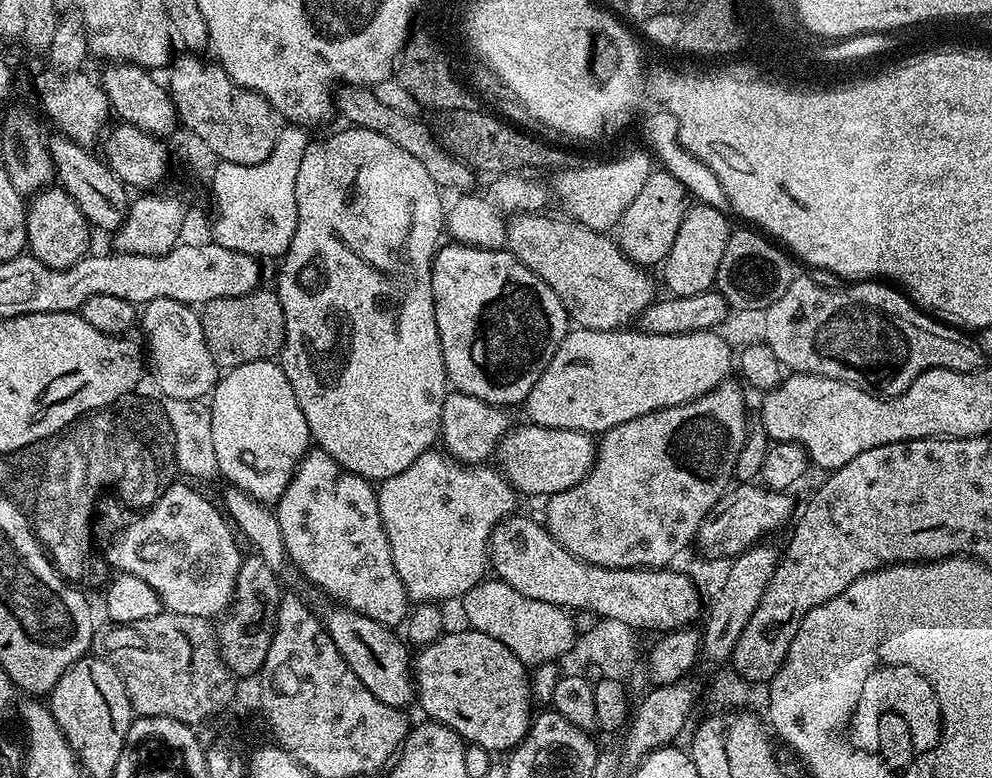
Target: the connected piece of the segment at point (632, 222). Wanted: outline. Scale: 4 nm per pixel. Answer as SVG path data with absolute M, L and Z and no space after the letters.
M652 170L646 178L646 186L642 186L634 202L626 206L626 214L622 214L618 225L618 243L626 258L641 266L663 265L689 207L690 195L686 186L665 170Z

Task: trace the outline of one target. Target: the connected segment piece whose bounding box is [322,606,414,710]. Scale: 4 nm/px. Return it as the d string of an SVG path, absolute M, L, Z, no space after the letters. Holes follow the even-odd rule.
M332 606L328 613L323 613L324 629L330 634L338 654L354 670L358 682L386 706L407 709L414 700L414 668L410 663L410 648L399 635L391 632L383 620L375 620L347 606ZM409 652L409 656L408 656Z

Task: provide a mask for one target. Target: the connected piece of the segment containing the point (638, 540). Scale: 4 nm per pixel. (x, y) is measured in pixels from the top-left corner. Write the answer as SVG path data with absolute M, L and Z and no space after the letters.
M731 382L719 384L714 388L678 406L669 408L659 408L645 416L634 418L630 422L622 422L614 426L608 432L599 437L596 445L596 460L592 463L591 470L584 475L582 480L570 486L570 490L559 492L547 497L544 508L543 519L546 521L548 533L554 537L570 554L574 554L580 560L585 560L587 564L597 564L603 568L663 568L671 565L672 559L683 550L687 544L691 545L696 538L696 532L700 529L700 523L708 517L708 512L714 505L724 497L729 491L736 475L736 459L742 450L744 440L750 431L748 416L744 413L744 396L740 393L740 388Z

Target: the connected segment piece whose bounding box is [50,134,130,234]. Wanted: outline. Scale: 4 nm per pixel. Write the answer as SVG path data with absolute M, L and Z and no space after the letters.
M59 134L53 135L53 137L50 140L50 151L55 168L55 179L58 181L59 187L68 192L70 198L74 198L78 210L82 210L82 214L93 229L101 228L108 234L115 233L116 229L122 226L128 213L129 189L108 169L101 157L94 156L85 145Z

